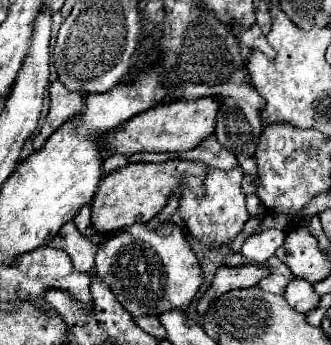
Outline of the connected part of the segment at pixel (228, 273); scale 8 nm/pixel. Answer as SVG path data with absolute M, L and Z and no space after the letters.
M244 265L244 267L218 267L216 277L212 281L212 285L208 287L208 291L202 295L202 299L198 301L198 315L202 317L210 303L214 299L218 299L220 295L232 291L232 289L240 289L240 287L254 287L258 285L258 281L262 277L266 277L266 269L260 269L256 265Z

